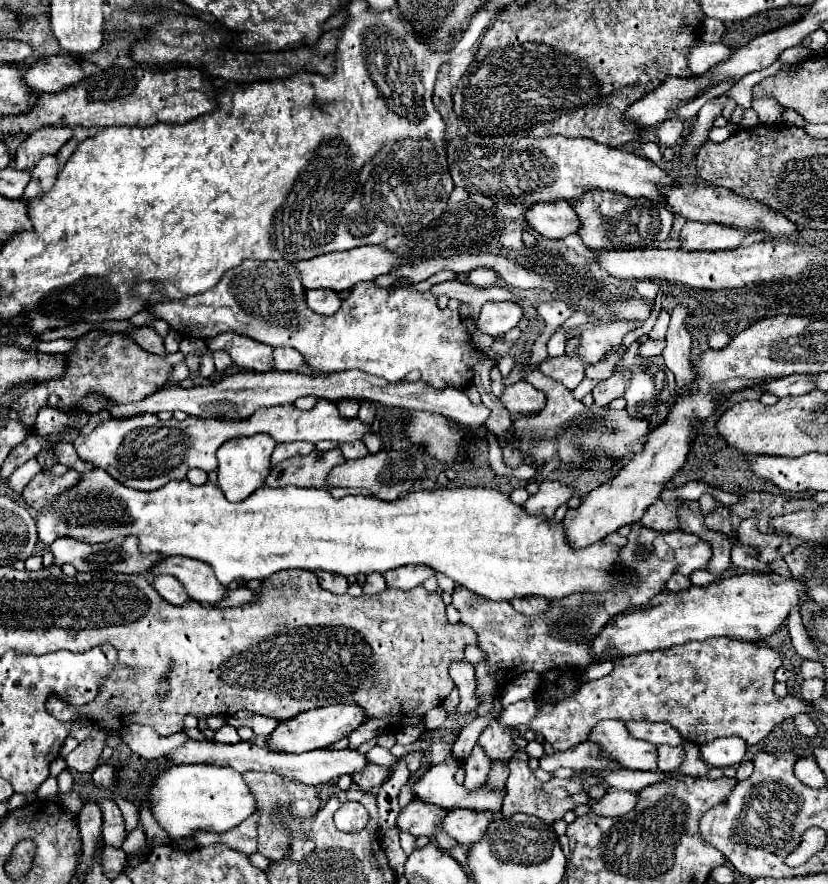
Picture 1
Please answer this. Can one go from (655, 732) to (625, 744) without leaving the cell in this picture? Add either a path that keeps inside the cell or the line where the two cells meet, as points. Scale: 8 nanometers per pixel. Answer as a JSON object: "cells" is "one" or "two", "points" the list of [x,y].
{"cells":"two","points":[[626,722],[627,729],[630,731],[630,734],[633,735],[633,737],[645,741],[650,741],[651,743],[654,743],[656,746],[658,746]]}

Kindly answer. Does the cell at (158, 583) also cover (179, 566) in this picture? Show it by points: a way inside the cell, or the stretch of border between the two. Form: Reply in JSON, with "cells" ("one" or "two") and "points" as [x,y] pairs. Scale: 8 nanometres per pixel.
{"cells":"two","points":[[151,576],[162,574],[174,575],[185,586],[185,589],[188,591],[188,594],[191,596],[192,600]]}

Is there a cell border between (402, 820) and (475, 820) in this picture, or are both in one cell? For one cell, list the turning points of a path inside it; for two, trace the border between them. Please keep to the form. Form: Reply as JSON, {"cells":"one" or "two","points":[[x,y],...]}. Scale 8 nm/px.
{"cells":"two","points":[[449,811],[447,816],[441,821],[440,826],[442,830],[445,830],[459,844]]}

